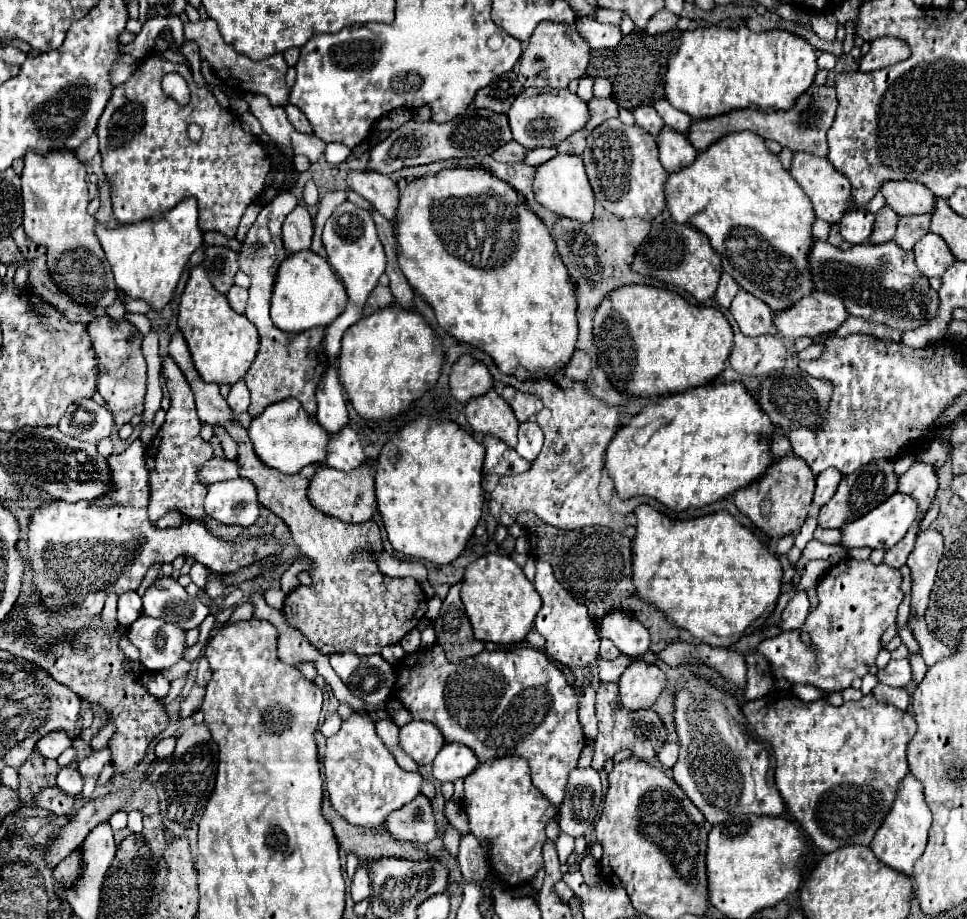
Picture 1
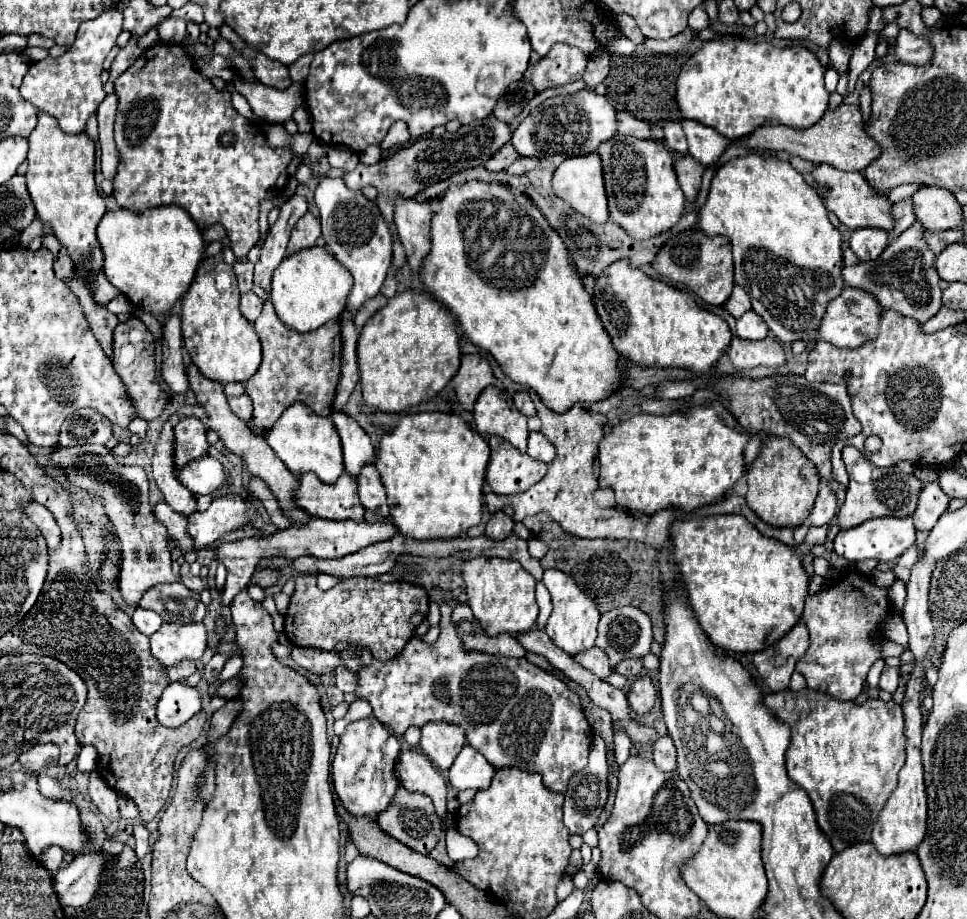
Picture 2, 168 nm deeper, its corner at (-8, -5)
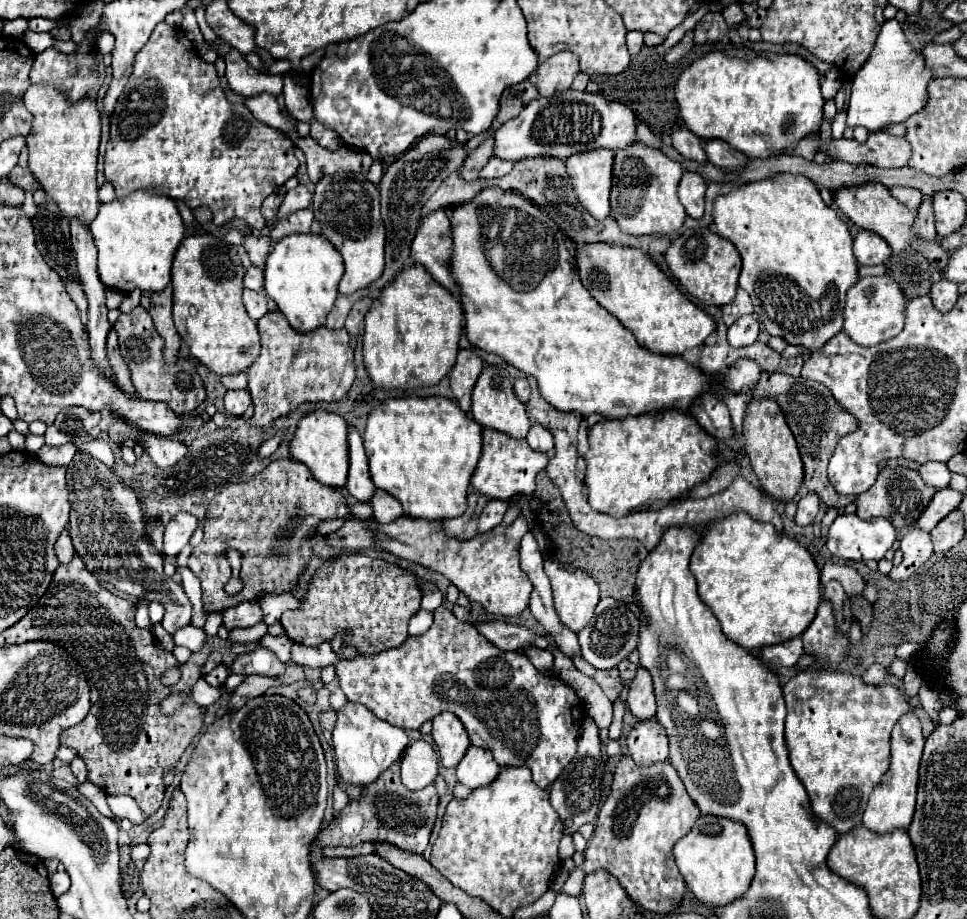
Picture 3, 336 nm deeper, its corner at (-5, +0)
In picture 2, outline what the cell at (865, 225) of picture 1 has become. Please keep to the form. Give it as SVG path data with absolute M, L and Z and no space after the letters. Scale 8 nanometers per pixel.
M857 229L851 237L849 247L861 261L877 259L889 243L889 235L881 229Z

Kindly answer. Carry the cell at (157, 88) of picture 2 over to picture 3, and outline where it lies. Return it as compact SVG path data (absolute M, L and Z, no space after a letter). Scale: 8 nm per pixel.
M160 22L156 28L154 28L154 34L150 36L150 40L146 42L146 46L136 54L136 60L134 60L134 70L126 82L126 88L122 92L122 96L118 98L118 104L114 108L114 114L112 114L112 120L110 120L110 140L108 140L108 148L106 148L106 156L104 156L104 176L108 182L112 182L114 190L116 190L116 198L126 198L128 194L136 192L136 190L142 190L142 192L148 192L148 194L160 194L160 196L168 196L172 200L182 200L190 210L196 210L200 206L208 206L212 212L214 212L214 220L216 224L226 224L228 220L232 218L242 218L246 220L252 228L256 230L262 230L266 220L262 218L260 214L260 204L266 196L270 196L280 184L284 184L288 178L292 178L298 170L300 162L294 154L294 144L290 142L290 138L286 138L286 134L282 134L280 130L274 130L270 128L268 124L256 120L252 116L252 112L244 106L244 104L230 104L226 100L226 94L224 90L220 88L218 84L218 74L216 74L216 68L214 64L206 64L198 54L196 54L196 48L192 46L192 42L184 36L184 32L180 28L170 28L166 26L164 22Z

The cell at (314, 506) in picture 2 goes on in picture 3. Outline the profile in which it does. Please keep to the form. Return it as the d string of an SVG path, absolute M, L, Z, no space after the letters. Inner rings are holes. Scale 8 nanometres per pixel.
M280 458L274 460L266 470L262 470L260 474L252 476L248 482L242 484L232 484L224 490L220 490L206 512L206 526L204 526L204 540L198 548L192 550L192 556L188 560L188 568L202 580L202 590L204 590L204 608L208 612L214 610L224 610L226 606L234 606L234 602L240 602L242 598L258 598L260 592L272 592L272 594L282 594L288 592L298 576L304 572L308 558L312 554L308 544L296 544L302 538L308 538L310 532L314 530L314 526L320 520L328 520L328 518L344 518L350 514L348 502L342 496L342 492L338 488L332 486L324 486L320 482L316 482L310 474L310 470L302 464L296 462L292 458ZM228 550L240 550L244 560L242 560L242 570L240 570L240 580L244 584L242 592L238 594L226 594L224 586L230 580L232 574L222 572L224 564L222 562L208 562L208 558L196 558L200 554L212 554L216 556L216 560L224 560Z

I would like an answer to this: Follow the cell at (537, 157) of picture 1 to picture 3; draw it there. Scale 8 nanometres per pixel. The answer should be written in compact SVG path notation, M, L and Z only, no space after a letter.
M492 158L480 172L480 178L496 178L496 176L504 176L506 172L510 172L514 168L516 162L510 160L502 160L502 158Z

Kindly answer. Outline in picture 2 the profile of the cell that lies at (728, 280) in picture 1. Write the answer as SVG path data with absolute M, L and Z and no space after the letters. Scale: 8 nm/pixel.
M735 285L729 301L725 303L725 309L727 309L735 319L739 319L743 313L751 311L751 301L749 301L749 295L743 291L743 287L737 287L737 285Z

